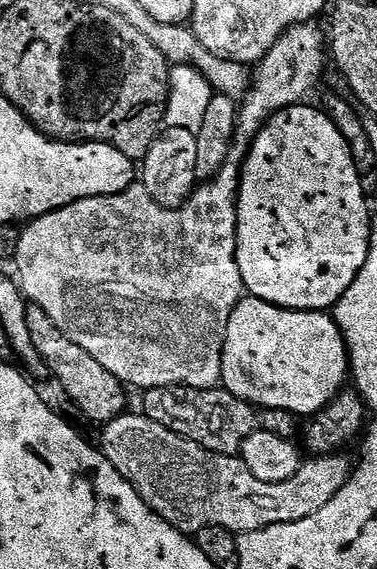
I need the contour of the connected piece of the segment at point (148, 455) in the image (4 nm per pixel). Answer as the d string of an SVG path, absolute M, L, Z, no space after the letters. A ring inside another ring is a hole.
M128 411L106 422L102 429L98 444L109 463L133 483L137 495L145 499L154 513L188 535L210 525L225 527L238 535L309 519L309 515L317 515L317 511L345 487L353 468L353 461L343 457L347 455L342 452L311 455L300 464L293 479L285 479L285 483L265 483L257 479L238 456L226 457L209 451L169 431L169 427L161 427L161 423L153 423L153 419L139 411Z

